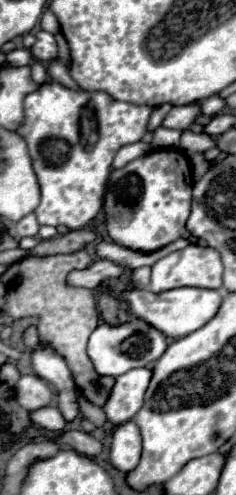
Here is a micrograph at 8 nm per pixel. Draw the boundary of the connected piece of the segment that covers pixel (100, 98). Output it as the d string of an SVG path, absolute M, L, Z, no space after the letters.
M50 81L24 99L24 113L26 121L18 133L28 143L42 189L42 201L34 211L38 223L86 227L102 209L116 151L144 137L152 107L116 101L104 91L74 91Z

